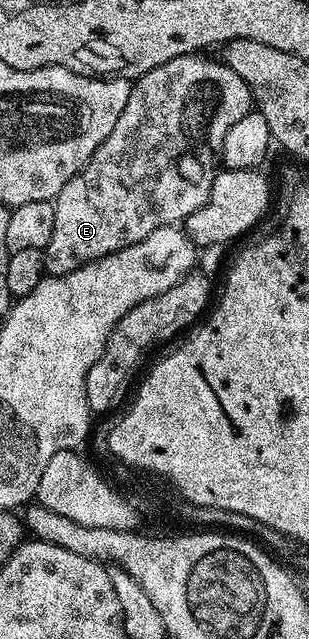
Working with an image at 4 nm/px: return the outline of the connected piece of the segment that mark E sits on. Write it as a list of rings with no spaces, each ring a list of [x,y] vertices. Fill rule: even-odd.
[[[207,54],[179,55],[154,69],[150,69],[132,83],[130,97],[126,101],[126,109],[122,109],[122,117],[118,117],[118,121],[114,121],[114,129],[110,129],[110,137],[106,137],[106,141],[102,141],[102,145],[92,154],[88,164],[70,181],[66,181],[66,185],[62,185],[62,189],[56,194],[54,200],[56,205],[54,209],[54,233],[50,236],[50,241],[46,246],[42,248],[45,272],[65,275],[83,266],[84,263],[101,259],[112,251],[120,251],[131,243],[142,241],[142,237],[150,237],[150,233],[154,233],[154,229],[183,224],[190,213],[197,211],[210,197],[212,182],[216,172],[222,167],[220,154],[226,133],[230,133],[230,125],[234,125],[234,121],[242,121],[242,117],[246,117],[249,111],[253,110],[254,104],[250,89],[242,81],[242,77],[238,77],[238,73],[234,73],[234,69],[230,69],[219,58],[207,59],[205,55]]]

